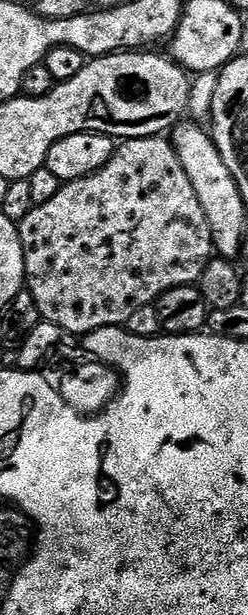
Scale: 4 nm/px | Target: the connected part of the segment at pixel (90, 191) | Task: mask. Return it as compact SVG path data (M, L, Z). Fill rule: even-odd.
M165 136L157 137L132 137L123 140L114 150L114 157L100 171L96 171L90 177L79 181L67 181L59 188L52 199L43 205L35 205L29 215L18 225L18 234L24 247L24 259L26 260L26 285L28 293L34 296L38 304L41 316L47 321L56 323L63 334L82 333L89 335L104 327L122 327L137 315L141 309L146 309L150 304L157 302L166 293L174 289L194 287L201 282L202 272L206 264L215 256L216 250L212 243L212 231L208 227L208 215L204 215L204 207L200 205L200 199L196 197L196 191L192 189L192 179L188 179L188 171L180 163L178 153L174 150L173 140Z

